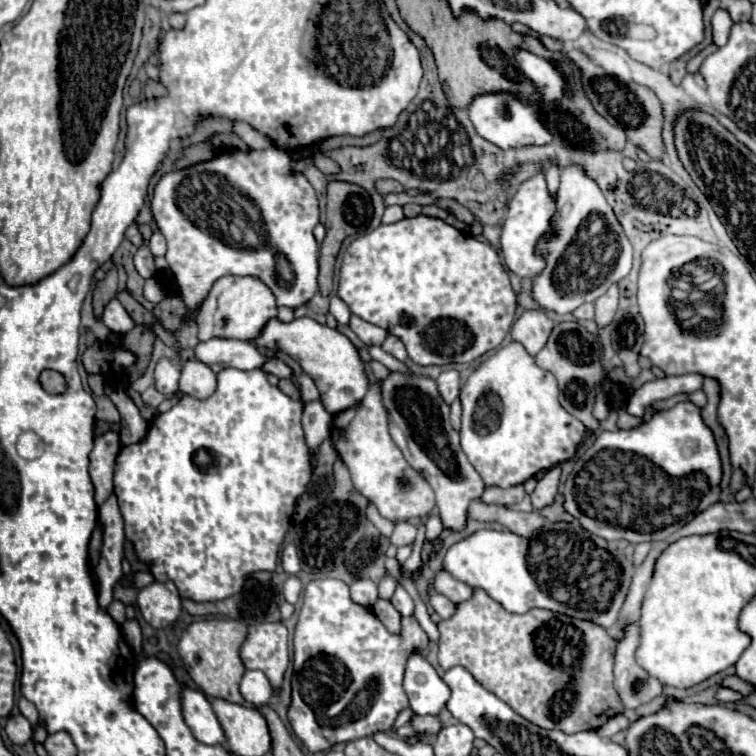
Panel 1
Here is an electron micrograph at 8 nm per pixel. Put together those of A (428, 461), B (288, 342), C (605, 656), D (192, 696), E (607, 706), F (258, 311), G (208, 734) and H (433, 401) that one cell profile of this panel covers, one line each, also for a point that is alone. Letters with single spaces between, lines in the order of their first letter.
A H
B
C E
D G
F

